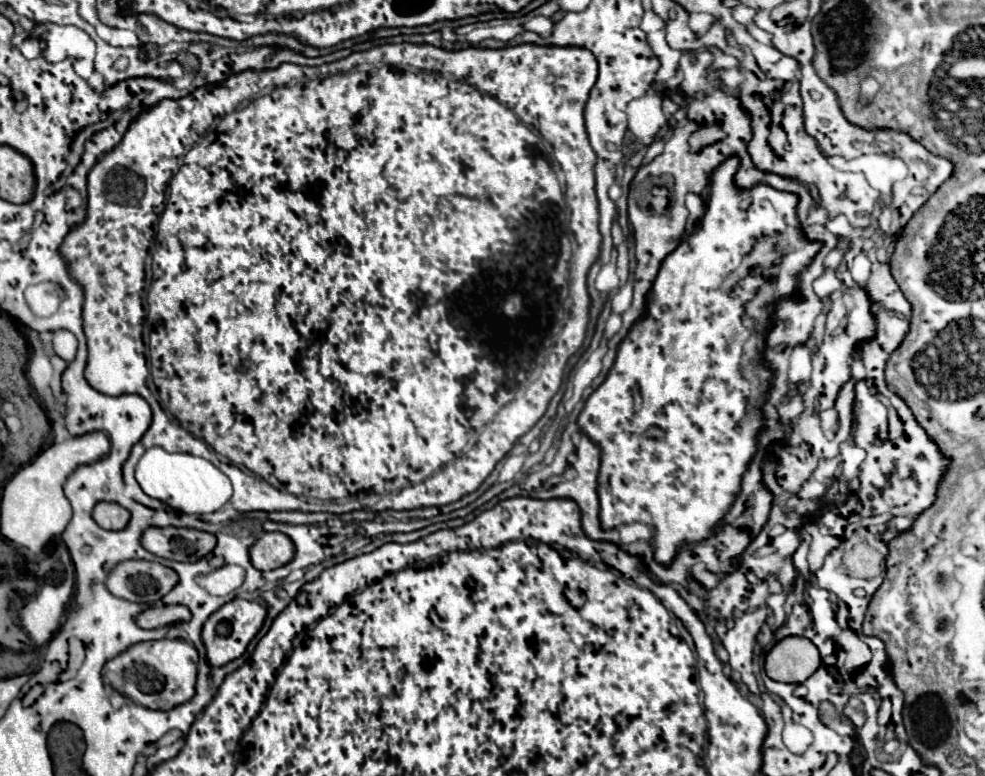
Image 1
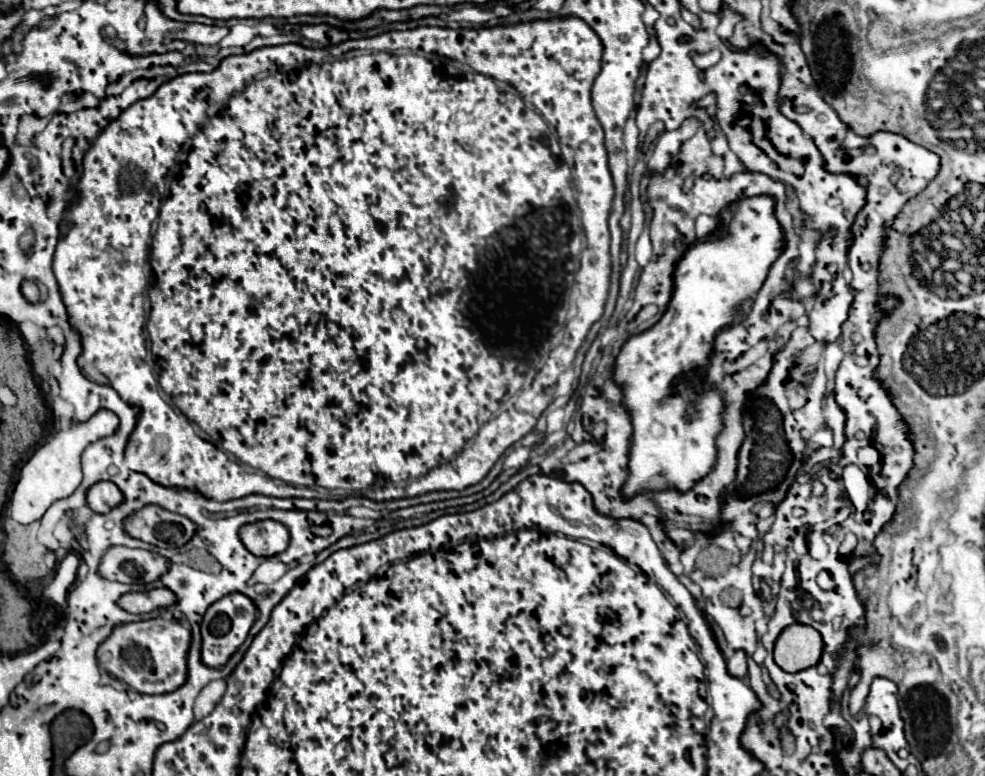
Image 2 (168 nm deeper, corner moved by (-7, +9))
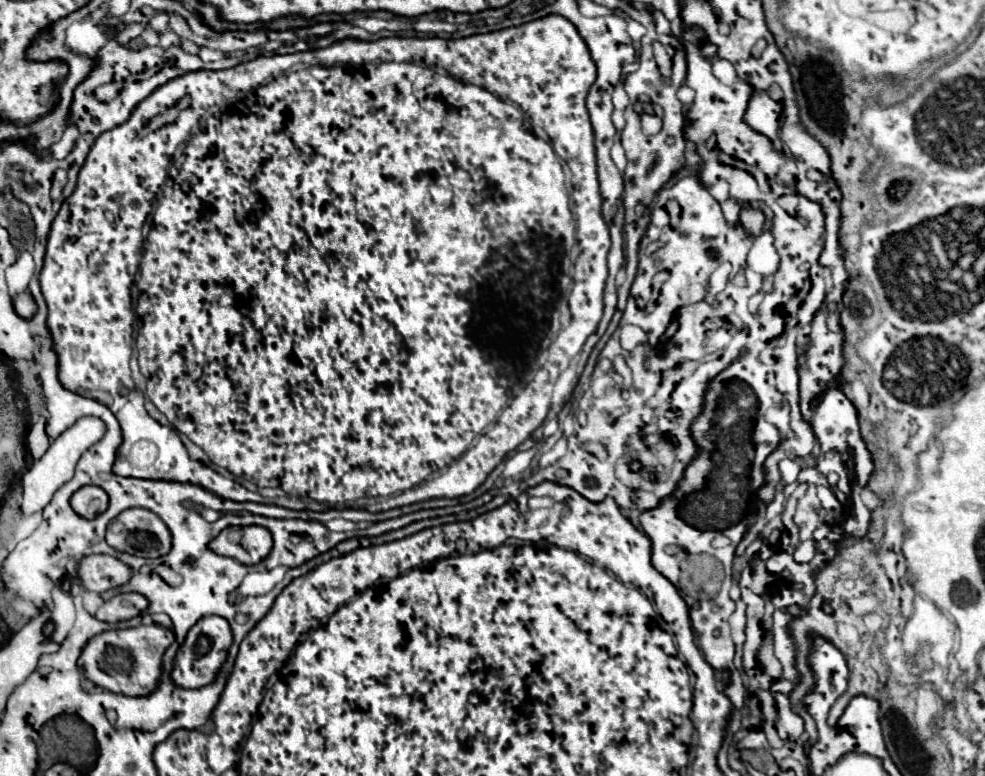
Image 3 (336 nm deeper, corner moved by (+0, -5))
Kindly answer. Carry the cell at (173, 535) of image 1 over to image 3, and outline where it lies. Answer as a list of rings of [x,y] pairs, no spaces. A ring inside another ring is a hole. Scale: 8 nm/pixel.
[[[127,508],[107,526],[107,544],[141,558],[159,558],[171,550],[171,532],[147,508]]]

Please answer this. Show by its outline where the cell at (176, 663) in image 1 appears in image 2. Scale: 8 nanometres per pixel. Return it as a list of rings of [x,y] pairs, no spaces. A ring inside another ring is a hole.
[[[146,620],[132,622],[114,628],[114,632],[98,648],[98,664],[114,678],[126,682],[142,694],[170,694],[188,680],[188,652],[190,652],[190,630],[180,622],[172,620]]]

